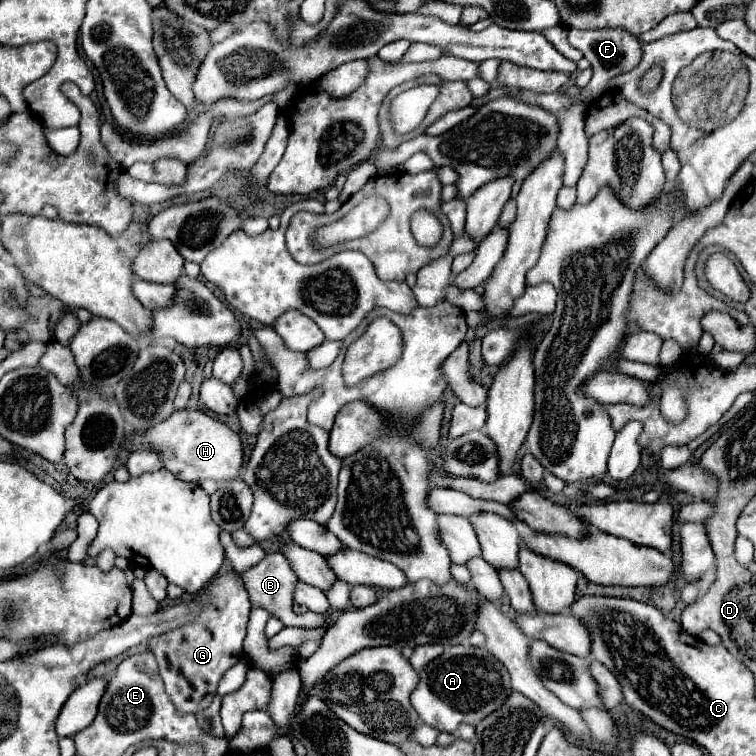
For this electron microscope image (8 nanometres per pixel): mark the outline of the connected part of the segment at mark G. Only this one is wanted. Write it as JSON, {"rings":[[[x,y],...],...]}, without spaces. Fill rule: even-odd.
{"rings":[[[237,571],[217,575],[201,593],[193,597],[193,601],[203,609],[191,623],[155,635],[147,641],[147,649],[159,663],[165,691],[181,713],[197,713],[209,707],[223,673],[241,661],[245,621],[249,619],[251,609],[243,579]]]}

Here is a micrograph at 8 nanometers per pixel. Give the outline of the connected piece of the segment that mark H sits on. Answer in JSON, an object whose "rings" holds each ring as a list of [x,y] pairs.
{"rings":[[[193,409],[173,411],[173,415],[167,421],[149,429],[149,433],[129,439],[125,443],[125,449],[127,451],[157,449],[163,457],[165,469],[169,469],[175,477],[183,481],[195,481],[195,483],[203,479],[223,481],[229,477],[237,477],[237,471],[243,463],[243,449],[239,435],[233,433],[227,425],[211,419],[207,413]]]}

